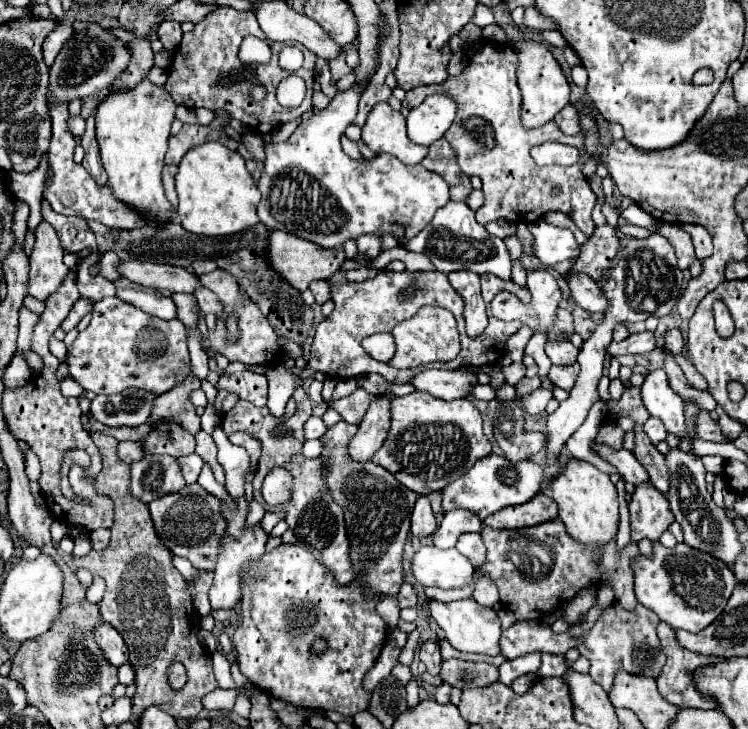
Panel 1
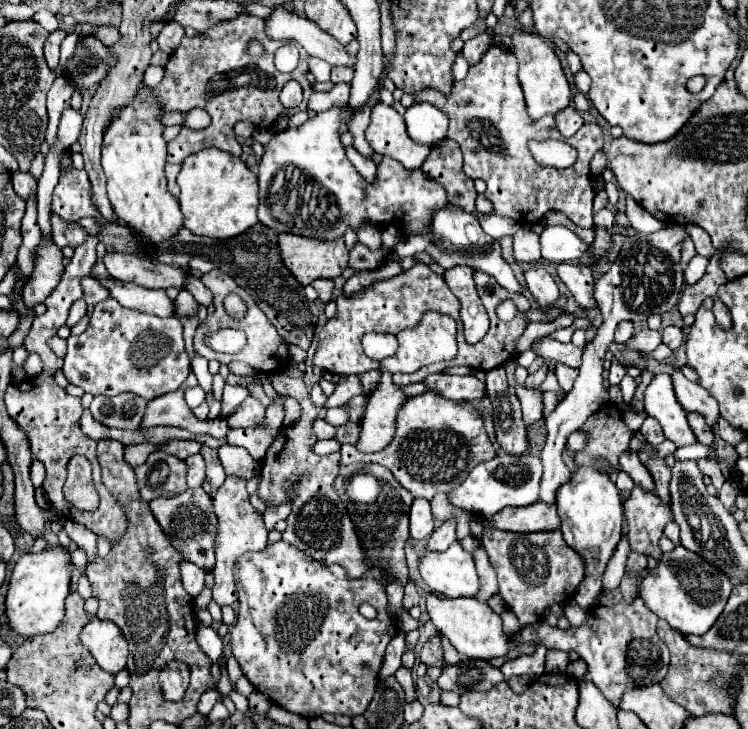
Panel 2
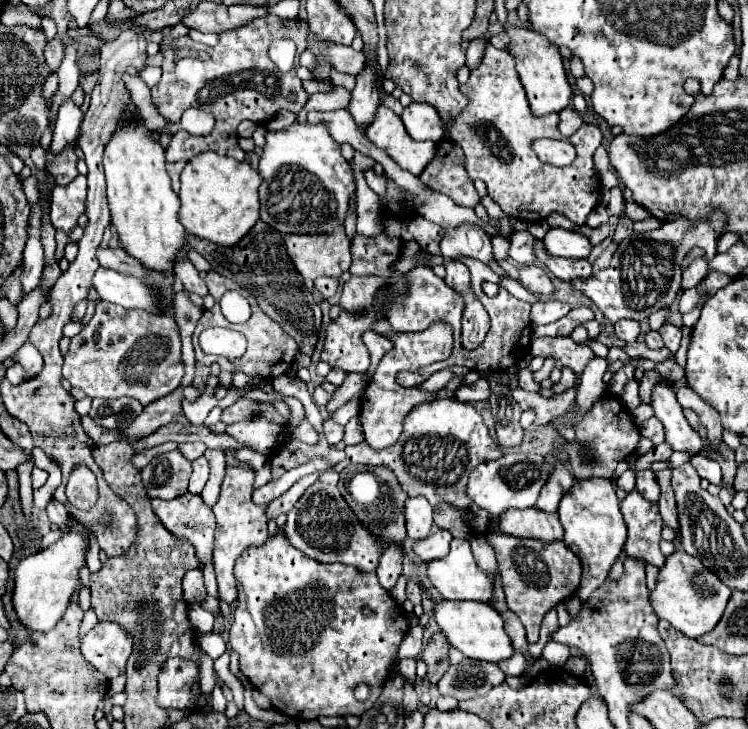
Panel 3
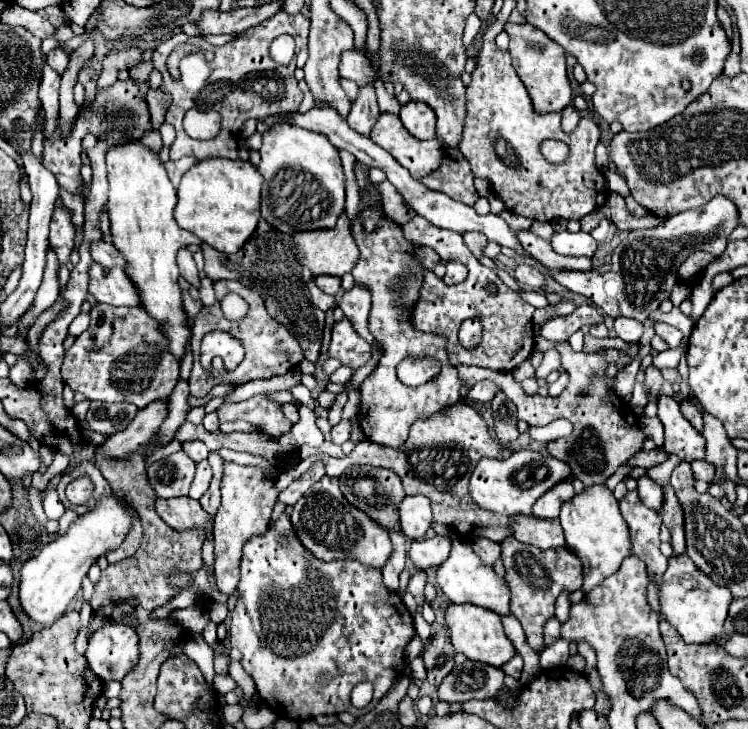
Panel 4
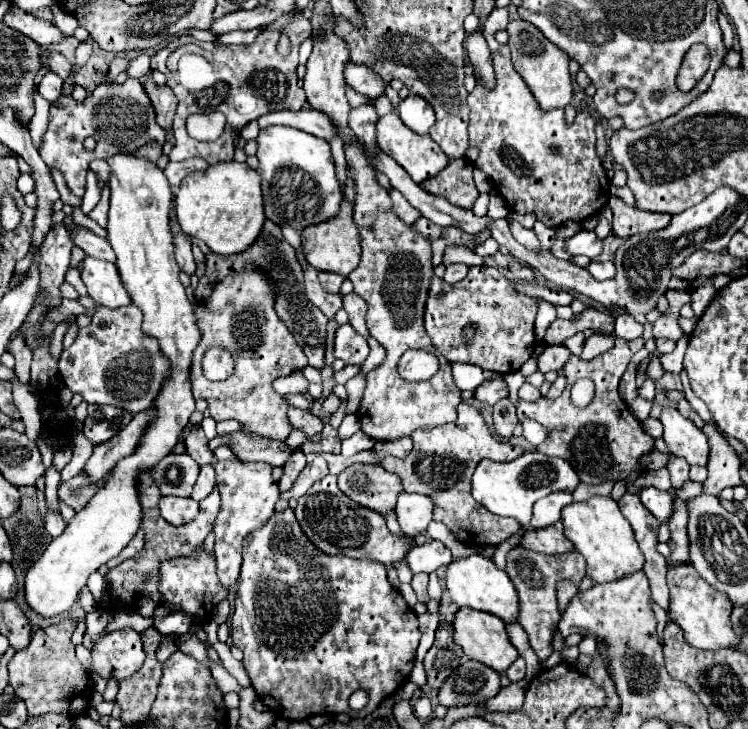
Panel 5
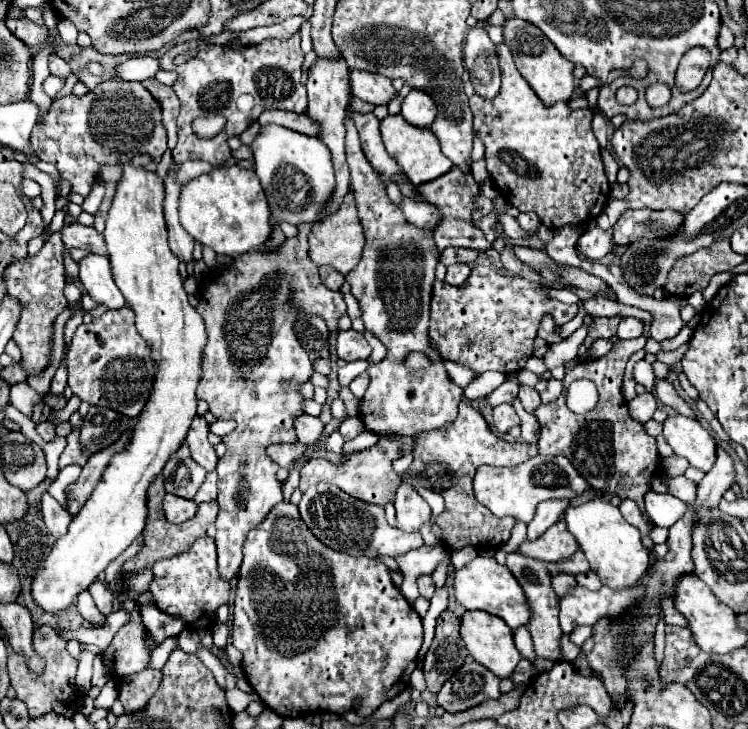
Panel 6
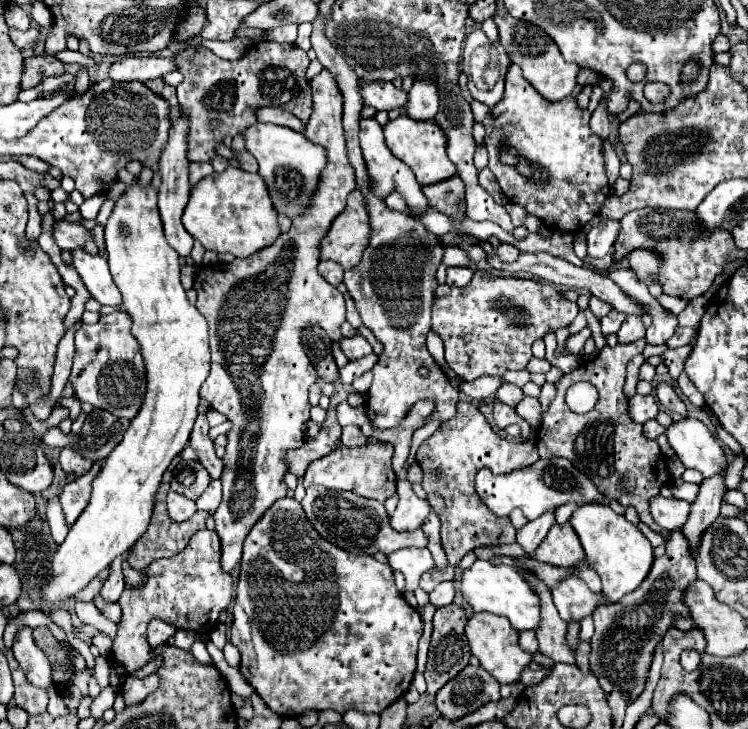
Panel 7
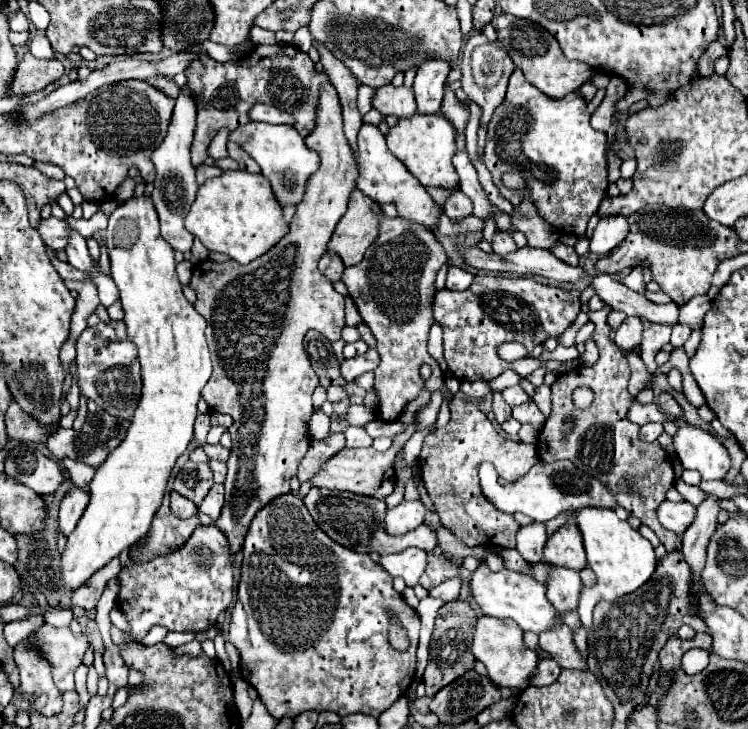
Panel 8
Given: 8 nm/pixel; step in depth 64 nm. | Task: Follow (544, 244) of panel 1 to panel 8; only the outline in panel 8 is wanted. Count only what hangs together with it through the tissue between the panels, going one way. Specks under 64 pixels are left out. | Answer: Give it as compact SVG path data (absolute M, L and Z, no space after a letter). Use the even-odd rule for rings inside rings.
M624 216L602 218L590 238L590 252L606 256L612 248L620 244L620 240L624 240L626 234L628 234L628 222Z

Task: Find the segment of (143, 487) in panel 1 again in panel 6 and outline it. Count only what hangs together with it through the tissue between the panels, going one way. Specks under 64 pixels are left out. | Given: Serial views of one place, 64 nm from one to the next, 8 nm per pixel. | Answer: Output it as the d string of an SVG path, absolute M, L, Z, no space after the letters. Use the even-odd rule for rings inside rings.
M170 458L162 470L162 476L166 492L176 494L180 498L194 498L200 484L204 482L206 470L200 468L200 464L196 464L192 458Z

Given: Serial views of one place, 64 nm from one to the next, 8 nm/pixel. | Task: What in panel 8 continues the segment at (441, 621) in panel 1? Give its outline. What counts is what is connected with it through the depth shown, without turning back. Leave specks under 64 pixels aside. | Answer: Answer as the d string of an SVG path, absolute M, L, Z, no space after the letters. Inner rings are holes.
M480 616L474 626L474 638L472 638L472 654L476 660L480 660L488 676L494 680L496 686L508 686L508 688L526 688L528 678L536 672L538 656L534 650L526 652L526 646L522 642L522 630L516 626L514 620L500 620L494 616Z

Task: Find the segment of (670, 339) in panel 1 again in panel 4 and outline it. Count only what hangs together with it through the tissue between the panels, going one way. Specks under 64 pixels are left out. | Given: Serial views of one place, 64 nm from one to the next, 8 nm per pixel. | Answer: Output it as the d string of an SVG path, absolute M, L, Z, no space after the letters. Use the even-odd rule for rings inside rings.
M658 322L654 328L656 328L656 334L669 345L670 349L677 348L684 337L678 328L674 328L670 324Z

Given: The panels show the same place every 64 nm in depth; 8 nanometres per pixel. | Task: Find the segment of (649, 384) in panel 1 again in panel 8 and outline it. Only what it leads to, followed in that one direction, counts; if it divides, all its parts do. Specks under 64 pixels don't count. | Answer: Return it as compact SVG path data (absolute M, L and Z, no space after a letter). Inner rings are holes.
M684 424L672 436L676 454L684 468L698 470L704 480L722 480L730 468L724 444L700 426Z

